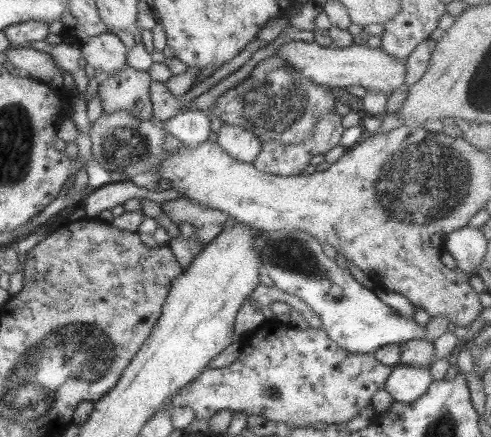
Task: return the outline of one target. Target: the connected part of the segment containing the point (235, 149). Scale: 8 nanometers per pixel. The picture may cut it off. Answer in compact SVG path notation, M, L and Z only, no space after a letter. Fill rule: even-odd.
M222 123L217 132L217 145L240 163L252 163L260 153L261 140L239 126Z

